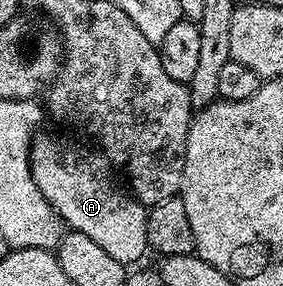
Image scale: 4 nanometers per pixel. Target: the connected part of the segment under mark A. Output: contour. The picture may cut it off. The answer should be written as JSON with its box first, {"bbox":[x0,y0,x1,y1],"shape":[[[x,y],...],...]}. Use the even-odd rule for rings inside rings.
{"bbox":[29,134,147,265],"shape":[[[38,134],[29,149],[29,168],[33,174],[33,180],[39,189],[39,193],[43,193],[46,201],[61,216],[62,224],[66,228],[79,233],[87,233],[87,237],[91,237],[91,241],[96,241],[101,248],[107,249],[107,253],[111,253],[111,257],[115,257],[115,261],[133,265],[132,263],[141,254],[146,254],[147,251],[146,204],[134,199],[122,184],[121,188],[113,180],[115,171],[109,160],[100,150],[94,149],[92,146],[89,147],[80,147],[77,143],[68,143],[67,140],[60,139],[57,135]]]}

